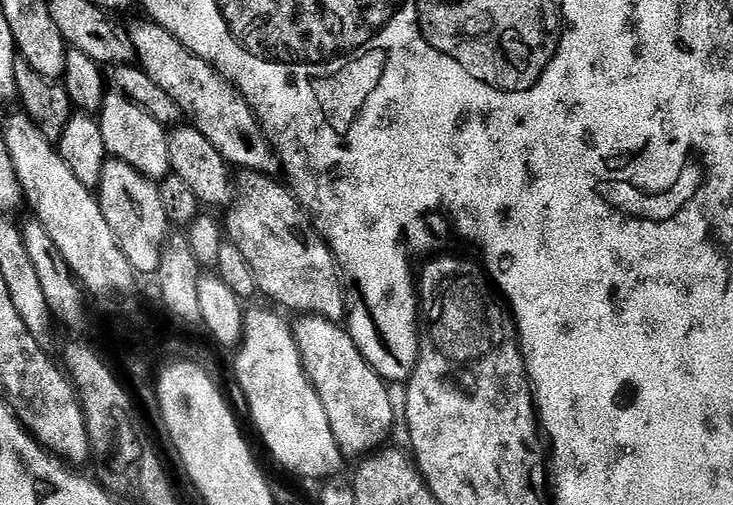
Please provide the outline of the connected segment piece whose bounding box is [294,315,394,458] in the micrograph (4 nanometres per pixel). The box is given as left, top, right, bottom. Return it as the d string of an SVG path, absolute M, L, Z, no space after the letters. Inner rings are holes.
M301 315L300 321L295 321L294 335L296 345L300 351L300 357L304 363L310 382L316 393L322 398L322 406L326 410L326 418L330 418L330 430L336 439L336 447L341 453L348 456L363 457L371 454L381 447L384 435L394 428L390 401L387 397L388 384L383 376L374 371L366 362L366 358L358 350L356 343L352 341L352 335L348 333L337 321L327 320L321 316Z

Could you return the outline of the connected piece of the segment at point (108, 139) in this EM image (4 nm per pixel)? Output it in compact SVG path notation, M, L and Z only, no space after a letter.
M112 90L105 95L98 113L102 142L109 157L119 158L134 166L149 180L160 181L169 175L168 132L150 113L123 92Z

